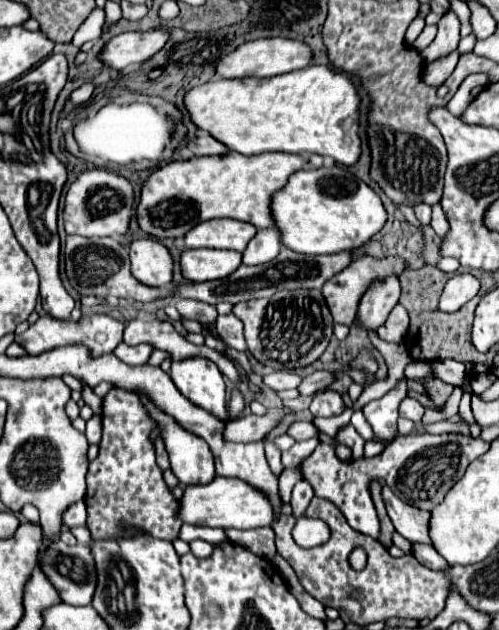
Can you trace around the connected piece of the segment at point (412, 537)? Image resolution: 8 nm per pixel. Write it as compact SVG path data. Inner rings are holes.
M383 486L381 496L383 496L389 518L401 536L405 536L409 542L431 544L429 534L427 534L429 512L403 502L399 496L393 494L393 490L389 490L389 486Z

